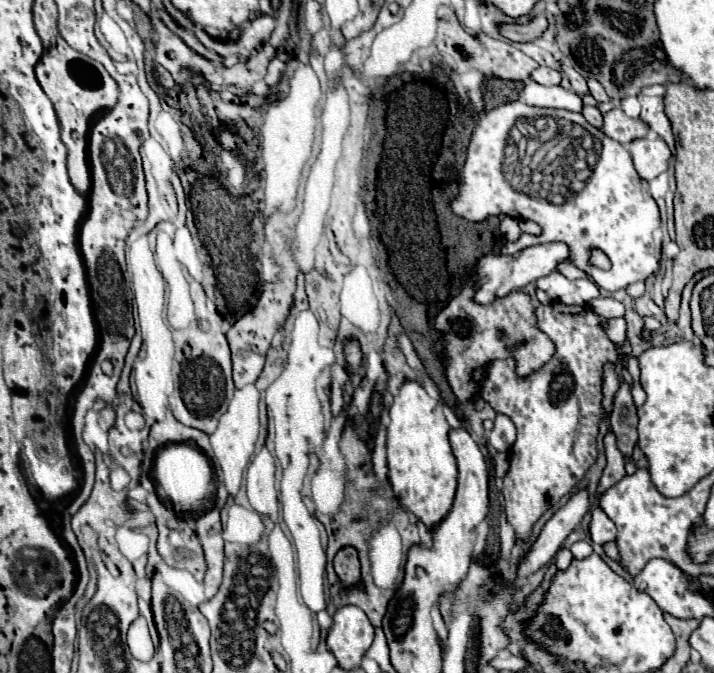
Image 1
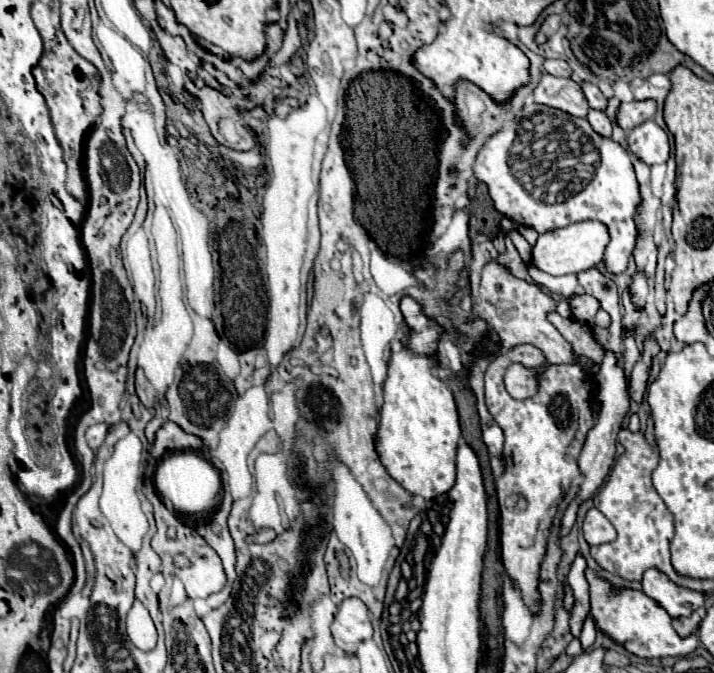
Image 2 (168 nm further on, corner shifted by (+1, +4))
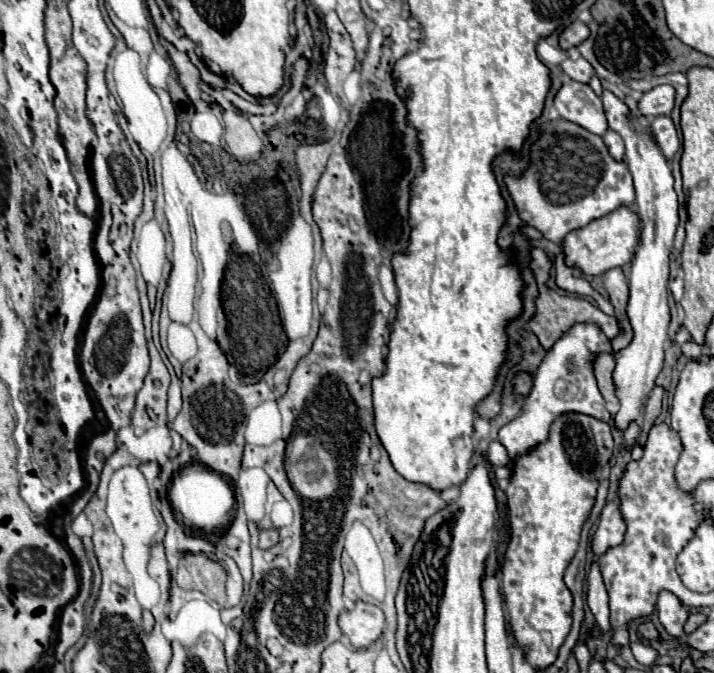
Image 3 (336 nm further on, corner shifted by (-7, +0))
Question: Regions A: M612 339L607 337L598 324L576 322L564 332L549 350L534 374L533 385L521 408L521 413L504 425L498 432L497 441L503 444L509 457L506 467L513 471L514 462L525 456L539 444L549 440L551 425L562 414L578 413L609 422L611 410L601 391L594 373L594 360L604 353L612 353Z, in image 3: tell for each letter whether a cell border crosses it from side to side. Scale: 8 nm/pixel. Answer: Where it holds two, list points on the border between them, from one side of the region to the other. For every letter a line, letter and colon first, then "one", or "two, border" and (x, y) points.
A: one

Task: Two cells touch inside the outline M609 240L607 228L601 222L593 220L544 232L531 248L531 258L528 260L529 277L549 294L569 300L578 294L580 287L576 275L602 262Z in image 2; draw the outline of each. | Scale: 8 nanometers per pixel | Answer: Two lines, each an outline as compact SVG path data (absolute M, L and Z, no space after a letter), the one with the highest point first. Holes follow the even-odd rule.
M585 220L565 226L565 228L547 231L541 234L537 238L536 244L532 246L528 265L552 276L577 275L579 272L593 268L602 262L609 240L607 228L601 222L593 220Z
M528 265L528 272L534 283L557 298L569 300L578 294L580 285L576 275L552 276L531 265Z

